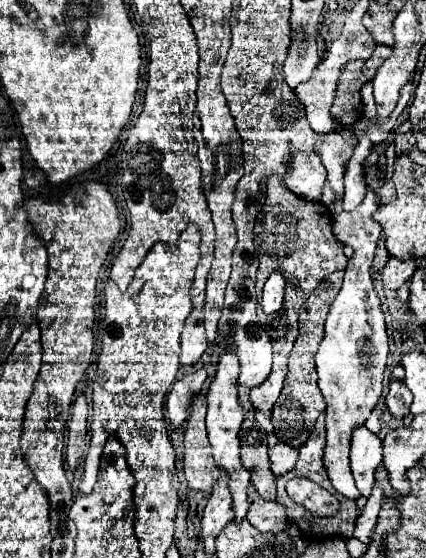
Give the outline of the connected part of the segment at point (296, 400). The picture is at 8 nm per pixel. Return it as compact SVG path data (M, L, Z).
M333 272L331 276L327 276L315 290L313 294L307 298L307 302L301 306L299 310L299 336L295 340L295 346L291 350L291 356L289 356L289 372L287 372L287 378L285 378L285 384L283 384L283 390L281 390L281 396L279 400L275 402L273 406L273 426L275 426L275 434L279 440L291 444L293 448L301 448L315 424L315 420L319 418L319 414L325 410L325 400L321 396L321 390L317 386L317 372L315 372L315 352L317 352L317 346L321 342L321 336L323 336L323 322L325 322L325 316L331 308L331 302L335 300L339 288L341 288L341 282L343 282L343 272Z

